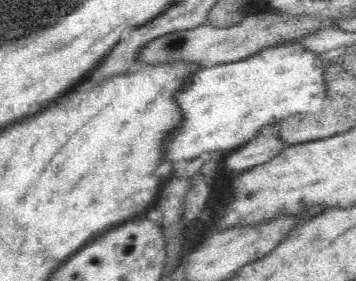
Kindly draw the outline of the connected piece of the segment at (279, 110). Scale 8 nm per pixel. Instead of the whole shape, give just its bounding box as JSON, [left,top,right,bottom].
[162,44,327,163]

